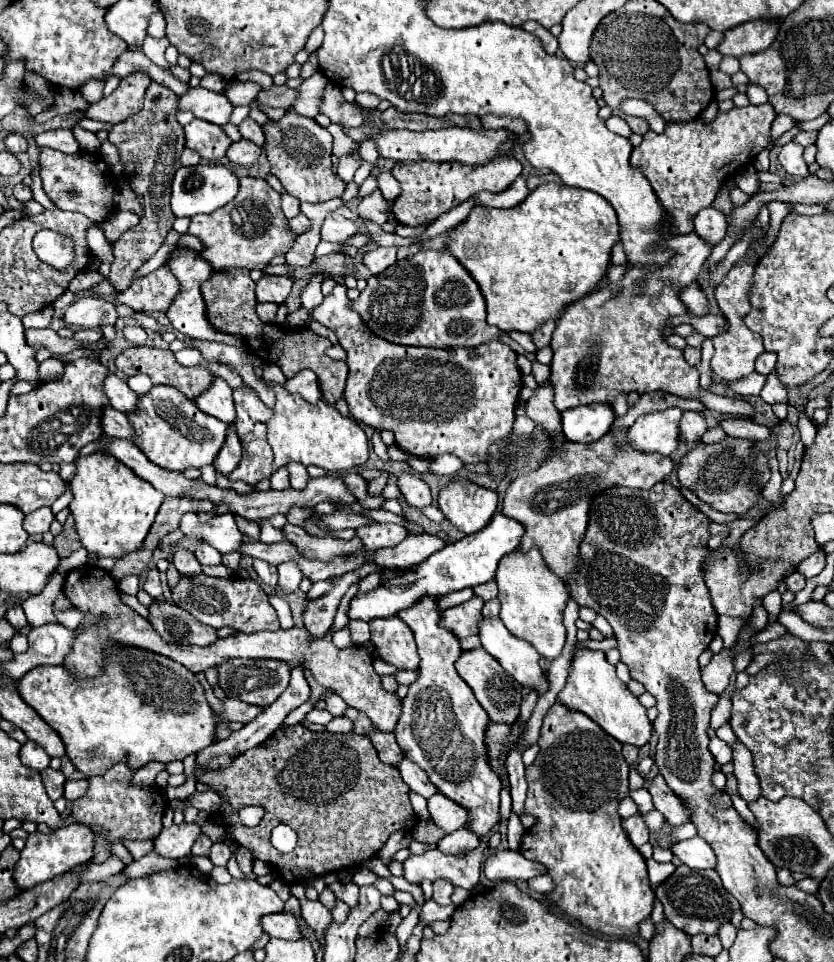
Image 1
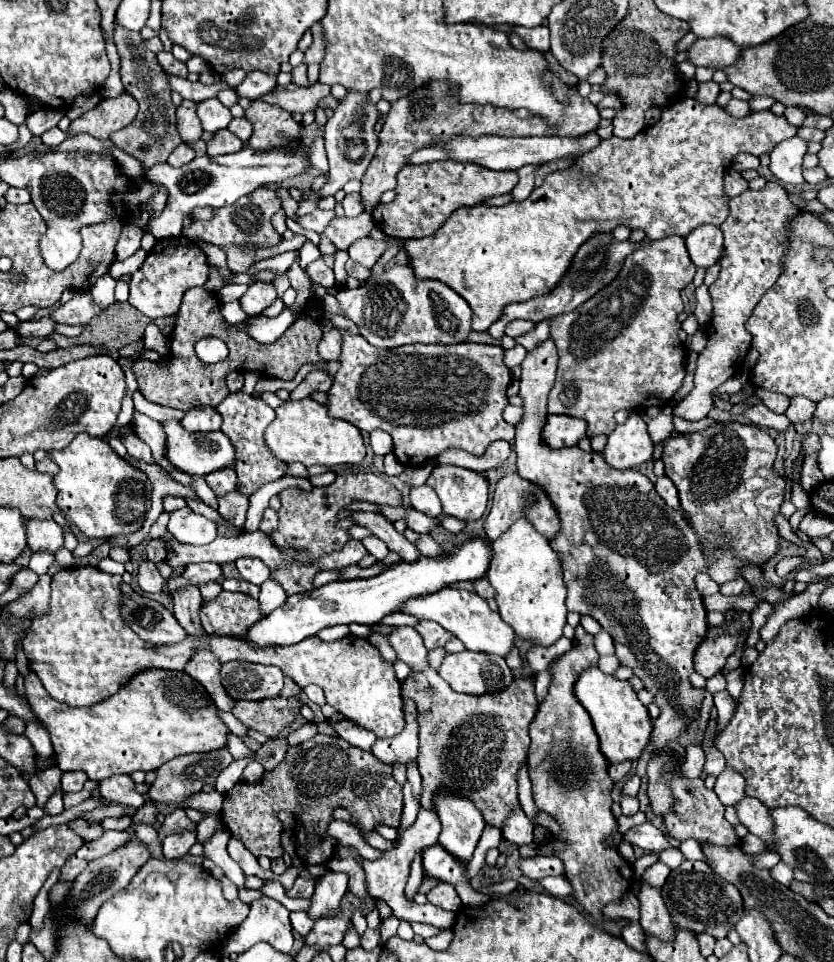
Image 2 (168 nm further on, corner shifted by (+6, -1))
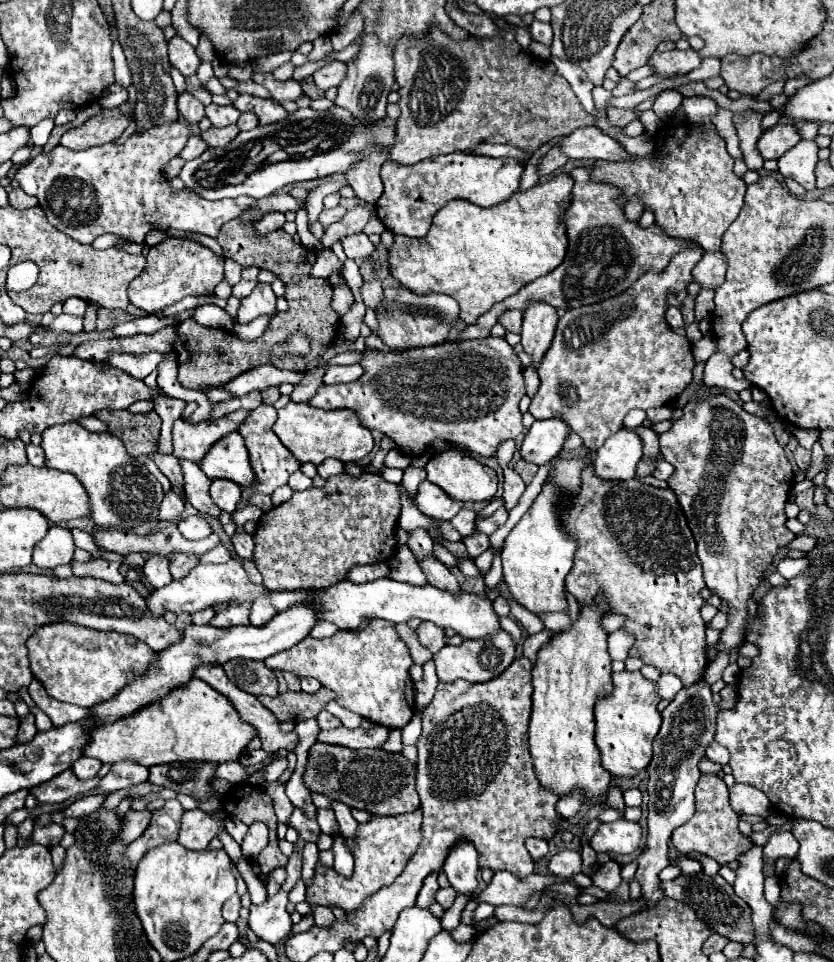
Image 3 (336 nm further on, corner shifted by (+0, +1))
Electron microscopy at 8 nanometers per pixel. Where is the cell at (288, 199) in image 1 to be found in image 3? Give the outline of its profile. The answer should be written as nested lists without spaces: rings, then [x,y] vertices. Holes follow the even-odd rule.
[[[268,212],[260,220],[256,220],[252,226],[254,226],[256,234],[262,236],[262,234],[268,234],[272,230],[280,230],[284,226],[284,222],[286,222],[284,214],[280,214],[280,212]]]

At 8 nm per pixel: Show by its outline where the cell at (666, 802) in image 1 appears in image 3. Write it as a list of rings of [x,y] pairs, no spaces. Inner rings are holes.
[[[706,774],[696,784],[696,812],[686,824],[672,832],[672,844],[680,854],[700,852],[708,858],[714,858],[718,864],[726,864],[732,862],[738,852],[744,852],[744,848],[752,846],[752,842],[738,832],[738,822],[740,818],[728,802],[726,784],[718,776]]]

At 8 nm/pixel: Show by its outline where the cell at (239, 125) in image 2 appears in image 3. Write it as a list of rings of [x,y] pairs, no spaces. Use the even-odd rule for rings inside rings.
[[[242,112],[242,116],[238,118],[236,126],[238,126],[240,130],[252,130],[252,128],[258,126],[258,118],[254,116],[254,112]]]

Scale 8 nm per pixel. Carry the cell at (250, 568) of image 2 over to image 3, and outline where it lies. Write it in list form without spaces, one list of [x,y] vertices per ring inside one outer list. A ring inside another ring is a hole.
[[[236,532],[234,536],[232,536],[232,544],[234,544],[234,548],[236,548],[236,554],[242,558],[242,560],[254,560],[254,540],[252,540],[252,536],[250,534],[246,534],[246,532]]]

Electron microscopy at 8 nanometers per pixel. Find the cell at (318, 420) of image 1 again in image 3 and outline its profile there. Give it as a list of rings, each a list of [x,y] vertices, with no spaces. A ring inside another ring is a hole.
[[[288,402],[284,408],[278,410],[278,418],[272,430],[280,438],[280,442],[296,456],[298,462],[312,462],[316,466],[322,464],[322,460],[326,458],[336,458],[340,462],[358,462],[374,448],[370,430],[364,428],[356,412],[348,408],[320,410],[312,408],[306,402],[304,404]]]

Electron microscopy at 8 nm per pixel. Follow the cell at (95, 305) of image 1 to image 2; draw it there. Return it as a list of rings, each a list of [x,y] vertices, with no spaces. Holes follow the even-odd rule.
[[[44,316],[40,320],[28,320],[28,322],[20,322],[16,326],[16,330],[22,334],[22,338],[26,336],[42,336],[42,338],[48,338],[54,328],[56,328],[56,320],[52,320],[50,316]]]

